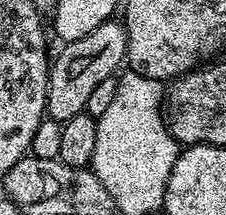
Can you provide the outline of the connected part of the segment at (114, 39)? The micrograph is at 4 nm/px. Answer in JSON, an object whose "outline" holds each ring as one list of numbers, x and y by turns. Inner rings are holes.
{"outline":[[112,18,97,26,97,30,85,34,85,38,64,43,62,47,59,57,50,61,47,78,46,115,58,122,84,111,93,89,124,67,127,59,127,29,118,19]]}

